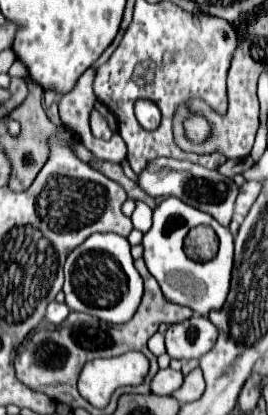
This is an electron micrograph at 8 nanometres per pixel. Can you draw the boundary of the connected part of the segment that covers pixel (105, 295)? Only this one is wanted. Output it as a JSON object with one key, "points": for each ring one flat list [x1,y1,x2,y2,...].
{"points":[[97,233,69,253,63,293,71,311,81,311,113,325,127,323,135,315,143,295,143,279,133,265,129,249,131,247,125,237]]}

